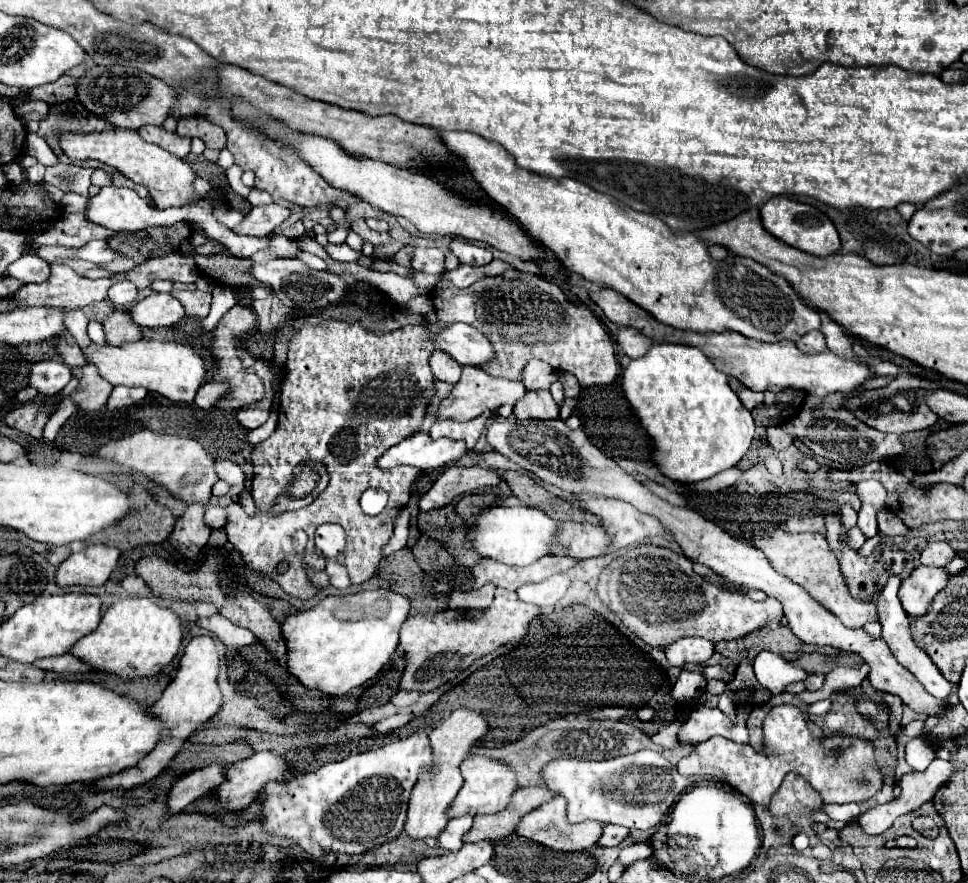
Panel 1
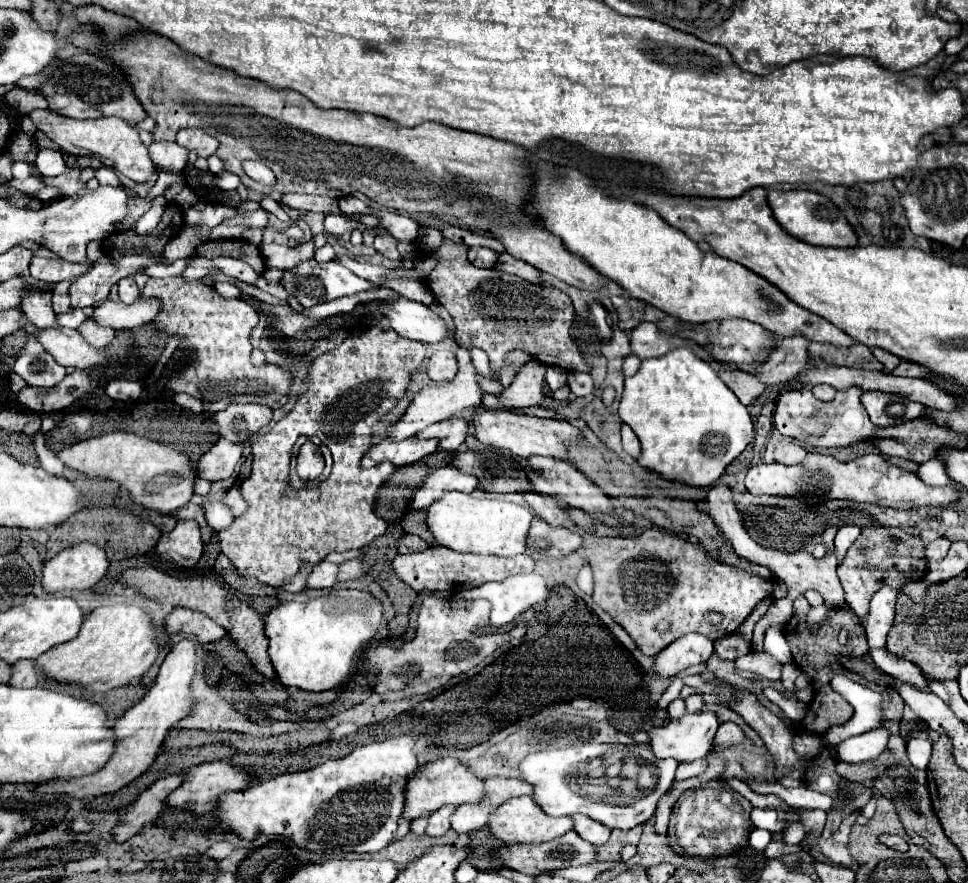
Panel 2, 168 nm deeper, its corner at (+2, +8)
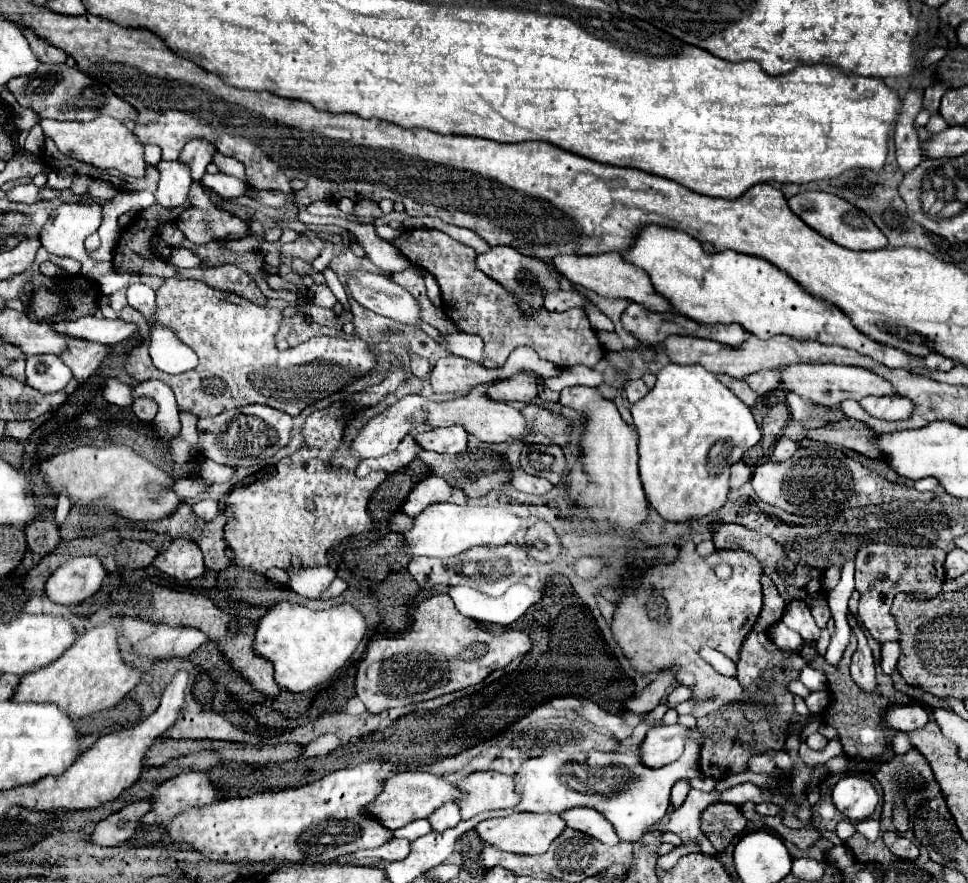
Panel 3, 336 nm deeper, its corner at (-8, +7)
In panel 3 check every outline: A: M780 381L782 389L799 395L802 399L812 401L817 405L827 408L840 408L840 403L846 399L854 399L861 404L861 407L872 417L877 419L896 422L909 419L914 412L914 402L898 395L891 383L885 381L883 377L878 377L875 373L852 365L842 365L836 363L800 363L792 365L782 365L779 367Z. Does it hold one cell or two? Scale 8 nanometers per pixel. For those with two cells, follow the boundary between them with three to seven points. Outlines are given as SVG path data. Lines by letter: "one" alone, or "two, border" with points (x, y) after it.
A: two, border (896, 393), (893, 395), (868, 395), (858, 401)

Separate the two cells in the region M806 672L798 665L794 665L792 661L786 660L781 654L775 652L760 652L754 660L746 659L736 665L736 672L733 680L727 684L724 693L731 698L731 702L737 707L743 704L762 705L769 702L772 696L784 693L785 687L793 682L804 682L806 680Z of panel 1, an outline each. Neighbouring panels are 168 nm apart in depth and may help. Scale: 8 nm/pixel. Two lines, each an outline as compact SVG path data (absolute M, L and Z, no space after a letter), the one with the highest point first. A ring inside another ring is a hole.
M766 651L756 655L752 668L758 684L769 689L773 697L784 693L785 687L793 682L804 682L808 674L781 654Z
M746 659L736 665L733 680L727 684L724 693L731 698L731 702L737 707L743 704L762 705L772 698L771 691L758 684L752 668L753 660Z

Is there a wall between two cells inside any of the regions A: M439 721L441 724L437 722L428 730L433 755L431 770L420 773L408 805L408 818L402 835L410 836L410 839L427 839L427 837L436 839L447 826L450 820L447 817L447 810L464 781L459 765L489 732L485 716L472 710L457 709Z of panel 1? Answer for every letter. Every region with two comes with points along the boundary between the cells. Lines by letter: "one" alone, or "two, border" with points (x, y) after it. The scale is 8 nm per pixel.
A: one

